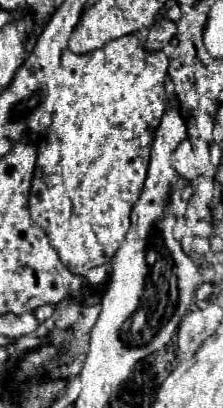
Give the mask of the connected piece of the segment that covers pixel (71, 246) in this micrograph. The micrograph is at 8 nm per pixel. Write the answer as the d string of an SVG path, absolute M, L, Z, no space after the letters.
M126 35L86 55L64 51L58 69L46 81L48 91L44 105L52 113L52 125L48 133L36 141L38 167L42 173L32 183L28 213L34 223L46 231L60 261L72 269L74 275L110 263L130 229L130 207L134 207L134 199L138 199L138 191L142 191L146 179L150 143L170 103L164 93L166 69L168 57L162 51L146 53L136 37Z

